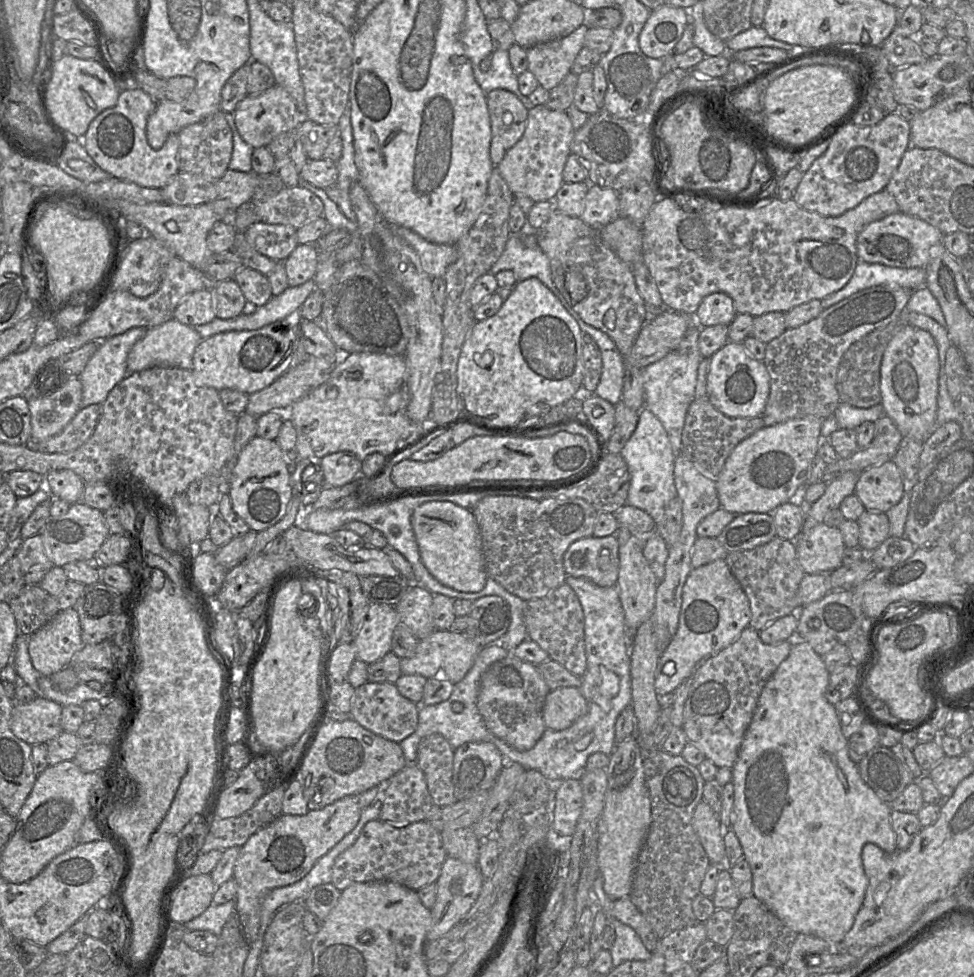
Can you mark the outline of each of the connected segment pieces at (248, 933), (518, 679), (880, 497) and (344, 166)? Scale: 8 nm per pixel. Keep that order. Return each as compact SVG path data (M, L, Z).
M350 795L320 810L309 810L306 815L281 814L241 847L233 878L237 884L236 914L249 947L258 937L261 907L266 895L274 888L304 878L322 856L356 827L361 812L358 796Z
M511 653L494 662L482 675L477 707L494 736L519 751L527 751L535 746L547 729L542 710L550 691L536 665L522 661Z
M887 460L859 474L854 494L868 511L886 513L895 506L908 489L898 466Z
M349 102L338 123L338 132L342 140L342 153L337 162L338 179L336 185L340 191L337 205L343 215L351 222L356 222L356 215L349 199L349 189L354 182L358 182L359 173L354 161L354 143L350 120Z

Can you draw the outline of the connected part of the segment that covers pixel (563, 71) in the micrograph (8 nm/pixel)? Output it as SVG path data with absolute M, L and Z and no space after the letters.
M582 24L563 38L527 49L528 71L535 76L540 86L550 91L571 73L588 29L587 25Z

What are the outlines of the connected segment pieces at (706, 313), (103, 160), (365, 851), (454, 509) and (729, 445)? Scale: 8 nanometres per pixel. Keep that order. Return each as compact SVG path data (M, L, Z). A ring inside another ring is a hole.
M722 292L706 296L700 303L694 317L700 327L727 325L735 319L737 312L733 300Z
M130 85L122 89L116 105L94 118L84 135L84 147L94 162L112 177L146 188L165 187L179 173L179 138L177 134L170 134L159 150L149 145L147 119L156 106L157 102L138 86Z
M373 820L364 826L356 842L336 858L331 882L341 892L353 883L371 881L392 881L418 891L437 881L446 858L441 833L429 822L420 821L407 827L395 828L388 822Z
M430 501L417 507L411 524L420 557L430 574L441 584L460 592L479 592L487 582L482 538L471 510L448 501Z
M708 397L694 398L685 417L681 454L702 474L716 479L734 448L763 427L765 423L762 417L731 418L718 411Z

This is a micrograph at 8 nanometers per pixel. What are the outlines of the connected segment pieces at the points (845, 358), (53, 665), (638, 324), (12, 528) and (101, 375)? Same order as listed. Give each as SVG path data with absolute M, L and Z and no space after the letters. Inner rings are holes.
M903 311L900 319L872 331L849 347L841 358L836 379L836 388L841 402L858 408L871 408L881 403L880 367L883 354L894 334L908 324Z
M68 608L30 635L28 651L34 668L43 676L51 676L68 666L82 647L79 616L73 608Z
M552 205L550 217L537 230L537 245L550 261L552 280L573 310L588 325L606 333L615 343L624 361L622 401L630 409L640 412L644 407L642 370L629 362L634 342L647 322L646 303L639 294L632 266L623 262L602 240L600 228L584 223L580 217L571 217ZM571 265L580 265L588 294L582 301L574 301L565 287L565 273Z
M45 486L37 490L31 496L17 498L9 524L5 528L9 545L16 544L20 541L22 526L35 508L45 501L52 501L52 499L54 499L54 497L51 496Z
M133 327L106 340L93 341L100 342L98 350L87 363L84 371L79 375L82 383L81 408L91 404L103 404L112 389L127 376L128 354L135 343L146 335L147 331L148 328L145 327Z

